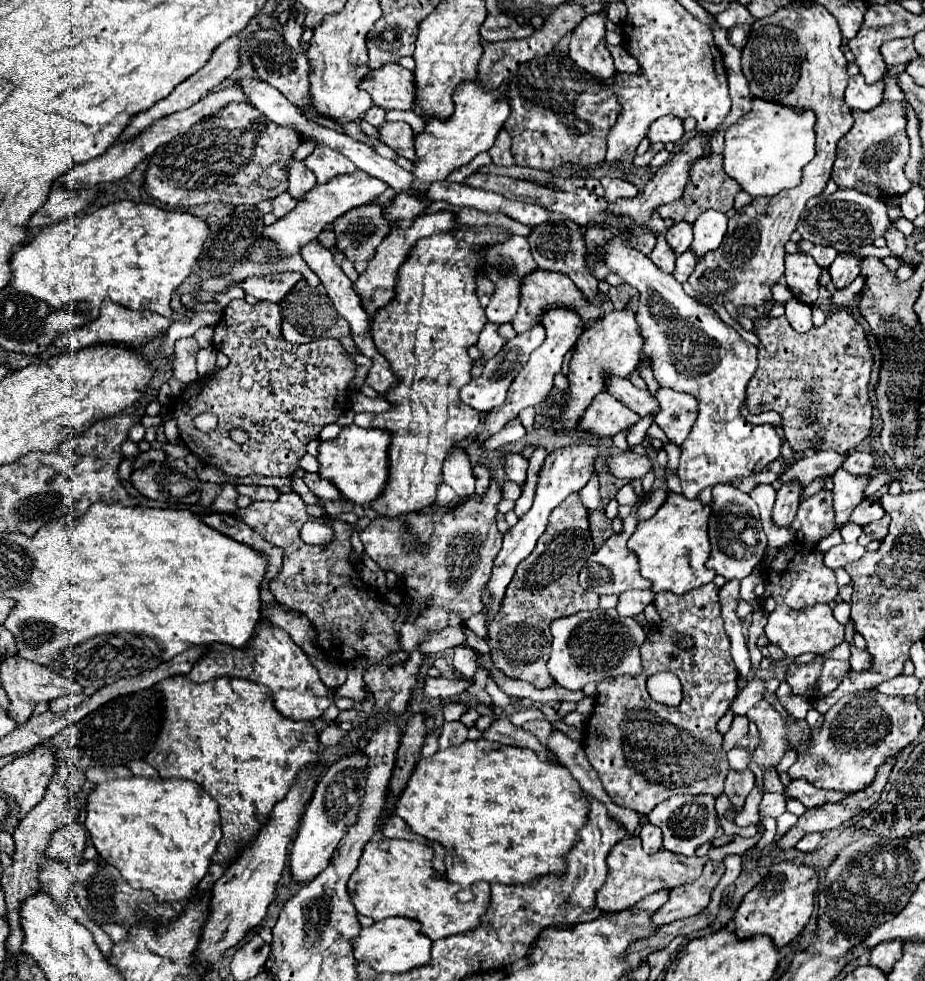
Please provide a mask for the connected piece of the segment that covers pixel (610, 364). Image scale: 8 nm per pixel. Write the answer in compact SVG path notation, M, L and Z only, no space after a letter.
M630 309L612 311L602 319L594 321L590 327L586 327L584 333L578 337L570 361L570 373L568 373L570 389L568 389L566 413L562 415L560 423L552 425L552 429L556 429L558 433L574 429L578 419L584 415L586 407L592 403L592 397L604 389L604 377L606 375L628 377L634 371L634 365L638 365L640 353L642 353L642 335L638 335L636 313Z

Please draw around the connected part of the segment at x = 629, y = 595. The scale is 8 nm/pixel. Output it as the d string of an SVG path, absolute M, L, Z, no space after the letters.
M630 589L626 593L620 595L620 601L616 605L616 611L620 615L630 615L636 617L644 611L646 605L650 605L654 601L654 595L650 591L638 591L638 589Z

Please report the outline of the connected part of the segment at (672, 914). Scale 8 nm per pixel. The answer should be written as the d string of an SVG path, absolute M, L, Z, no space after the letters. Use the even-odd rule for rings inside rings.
M709 860L704 865L702 877L670 891L668 901L652 915L652 925L662 927L676 919L686 919L700 913L708 905L710 893L720 881L722 873L724 873L724 863Z

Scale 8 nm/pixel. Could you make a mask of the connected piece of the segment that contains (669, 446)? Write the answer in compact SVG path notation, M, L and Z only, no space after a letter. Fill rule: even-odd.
M668 441L668 443L664 445L664 449L666 449L666 453L668 453L668 467L670 467L672 471L676 471L678 459L680 459L680 445L674 445L674 441Z

